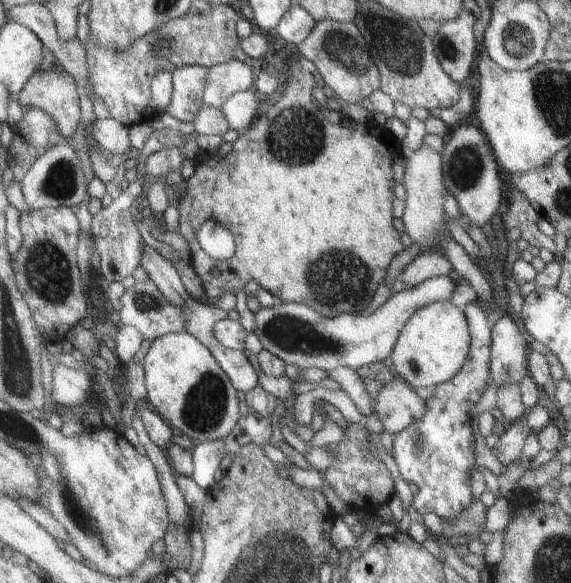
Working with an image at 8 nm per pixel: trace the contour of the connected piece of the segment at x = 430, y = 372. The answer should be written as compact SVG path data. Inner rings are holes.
M451 301L427 303L421 309L416 309L415 313L411 315L391 350L390 357L393 369L395 369L393 373L405 380L412 389L431 385L437 386L457 375L457 372L462 368L462 365L465 365L465 361L469 357L469 349L470 331L463 310Z

